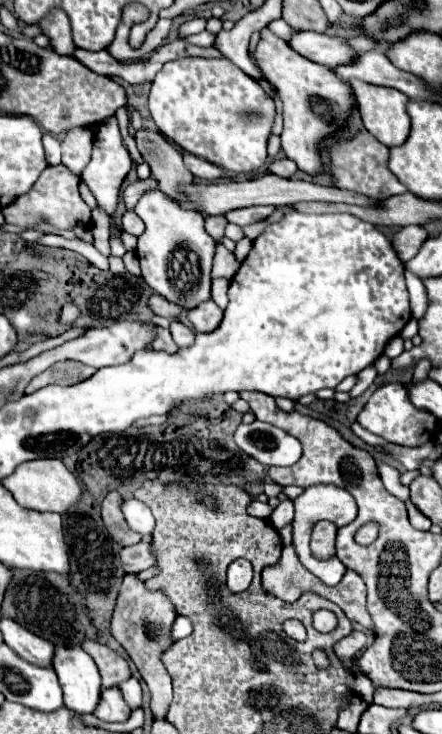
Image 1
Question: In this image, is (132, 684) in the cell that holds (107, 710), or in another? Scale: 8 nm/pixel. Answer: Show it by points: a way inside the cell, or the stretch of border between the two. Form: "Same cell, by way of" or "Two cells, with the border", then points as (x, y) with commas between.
Two cells, with the border (119, 687), (120, 692), (122, 693), (124, 700), (126, 701), (126, 704), (133, 711)

